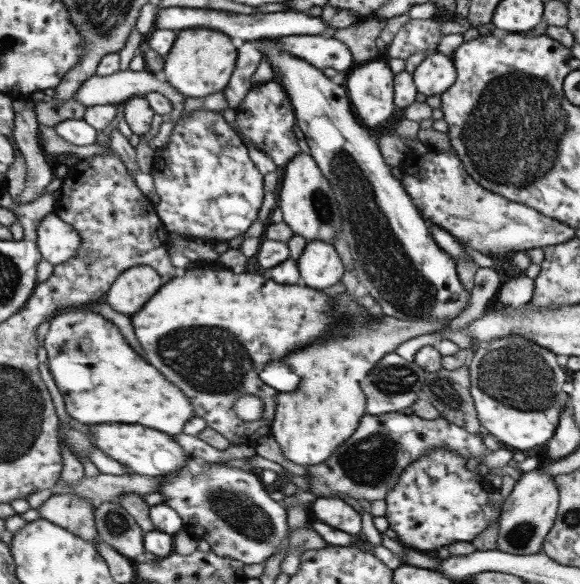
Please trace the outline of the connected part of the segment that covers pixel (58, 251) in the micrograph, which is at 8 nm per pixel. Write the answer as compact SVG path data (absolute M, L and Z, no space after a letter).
M49 211L37 223L36 247L41 258L52 265L65 263L77 251L79 235L72 226Z

